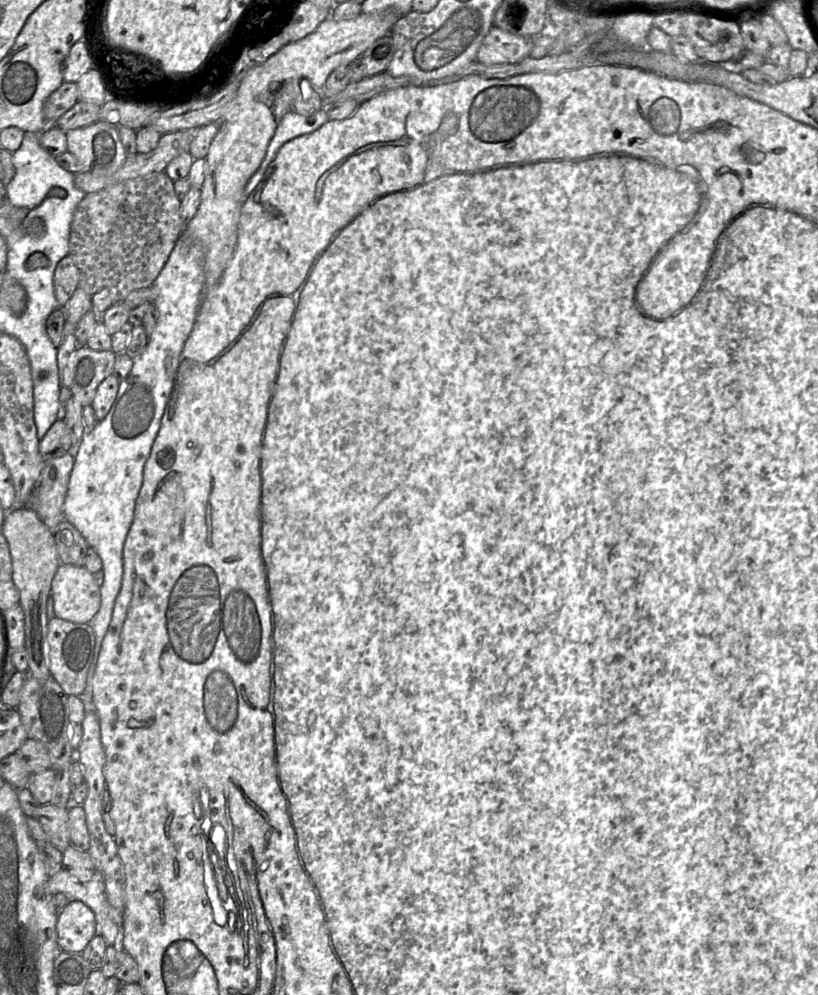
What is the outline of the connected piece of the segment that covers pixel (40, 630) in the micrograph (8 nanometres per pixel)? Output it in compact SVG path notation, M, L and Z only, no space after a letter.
M14 507L6 514L1 533L5 536L12 559L12 581L19 591L19 604L24 612L25 649L28 653L27 673L36 679L51 677L47 660L47 598L60 561L54 532L46 527L29 507Z

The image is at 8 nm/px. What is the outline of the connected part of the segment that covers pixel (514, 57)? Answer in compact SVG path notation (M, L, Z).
M493 25L477 53L477 61L487 65L517 63L530 55L531 37L506 32Z

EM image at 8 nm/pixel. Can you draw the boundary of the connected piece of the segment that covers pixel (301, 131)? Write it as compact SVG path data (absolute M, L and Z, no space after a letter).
M325 107L310 116L303 116L294 111L288 111L284 114L269 142L261 165L245 186L246 199L260 183L269 164L275 159L282 145L296 137L314 132L327 121L329 119Z

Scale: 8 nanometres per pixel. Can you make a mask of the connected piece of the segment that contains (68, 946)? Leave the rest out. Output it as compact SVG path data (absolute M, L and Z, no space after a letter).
M70 900L58 914L56 933L60 951L82 953L97 932L94 912L81 901Z

